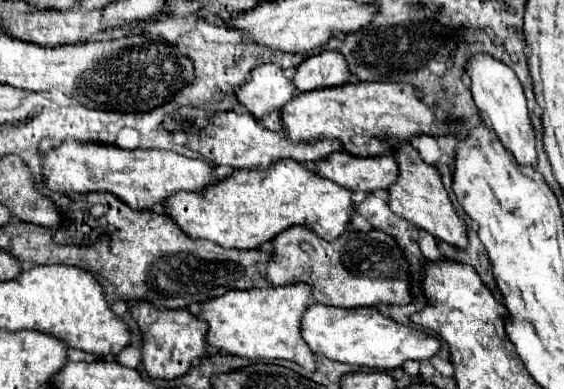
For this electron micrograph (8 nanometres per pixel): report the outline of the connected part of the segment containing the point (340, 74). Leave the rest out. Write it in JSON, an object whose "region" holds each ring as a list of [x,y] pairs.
{"region":[[[322,50],[318,54],[310,54],[304,62],[300,62],[292,80],[300,92],[306,92],[342,86],[350,82],[350,72],[342,54],[334,50]]]}

